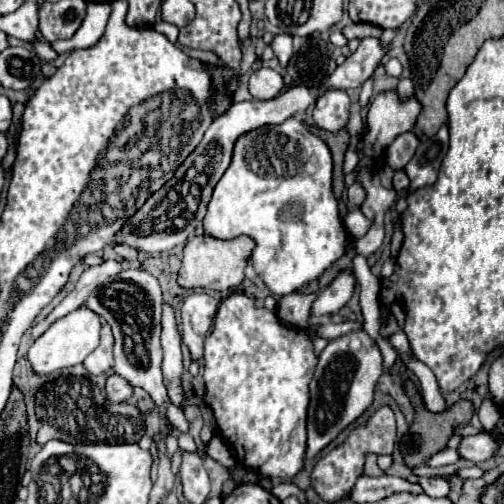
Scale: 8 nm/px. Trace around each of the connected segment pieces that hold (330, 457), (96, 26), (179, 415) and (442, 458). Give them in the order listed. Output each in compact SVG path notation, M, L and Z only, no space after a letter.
M381 407L365 425L351 431L351 435L347 437L347 441L341 447L329 451L325 457L321 457L317 461L317 465L313 467L313 473L311 473L311 485L317 491L317 495L327 503L337 503L337 501L343 501L345 497L349 497L355 481L363 475L365 455L367 453L393 453L395 433L397 433L397 427L395 427L393 411L389 407Z
M87 3L87 17L85 17L83 25L77 29L77 33L71 39L55 41L51 47L57 53L69 53L75 49L89 49L89 47L97 45L105 33L109 15L111 15L111 5Z
M171 403L169 409L167 409L167 417L169 417L171 423L179 429L179 433L189 433L189 423L187 423L187 419L185 419L185 413L183 413L179 407L175 407L173 403Z
M443 449L443 451L435 453L427 463L433 467L439 467L439 465L447 465L447 463L457 463L459 459L461 459L461 455L457 449Z

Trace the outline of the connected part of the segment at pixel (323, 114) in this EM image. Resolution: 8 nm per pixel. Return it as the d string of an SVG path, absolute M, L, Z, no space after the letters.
M325 91L313 109L313 121L317 127L337 133L349 121L349 97L345 91Z

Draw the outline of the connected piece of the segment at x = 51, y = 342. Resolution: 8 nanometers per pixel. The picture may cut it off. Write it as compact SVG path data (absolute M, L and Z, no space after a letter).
M79 307L69 315L57 319L39 339L35 339L35 343L27 353L27 359L31 361L35 373L51 373L55 369L73 367L77 363L83 363L83 359L99 345L99 333L101 333L99 315L87 307Z

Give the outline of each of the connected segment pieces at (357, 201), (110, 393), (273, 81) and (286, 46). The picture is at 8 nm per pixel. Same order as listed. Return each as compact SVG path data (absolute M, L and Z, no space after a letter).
M353 183L353 185L347 189L347 201L349 201L349 205L359 207L359 205L363 203L363 199L365 199L365 189L363 189L359 183Z
M113 373L105 379L105 397L109 403L127 401L131 395L133 395L133 385L125 377Z
M269 67L257 69L249 79L249 91L255 99L271 99L279 95L281 89L283 89L283 77Z
M281 33L281 35L275 35L273 37L273 43L271 43L271 49L275 51L275 57L279 59L279 63L285 67L287 61L291 59L293 55L293 47L291 47L291 37Z

